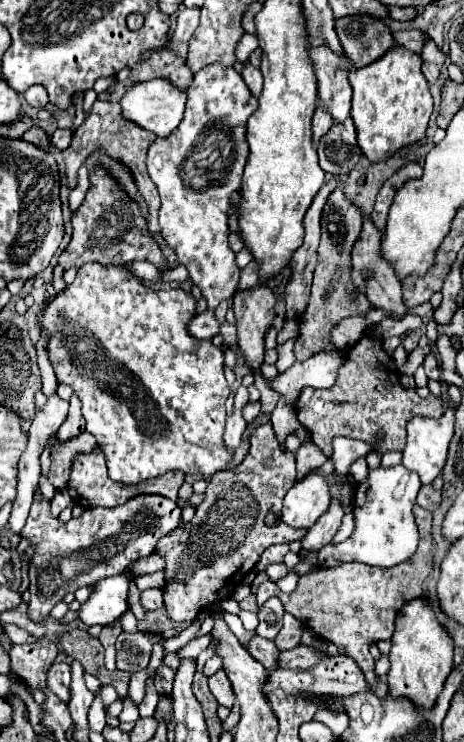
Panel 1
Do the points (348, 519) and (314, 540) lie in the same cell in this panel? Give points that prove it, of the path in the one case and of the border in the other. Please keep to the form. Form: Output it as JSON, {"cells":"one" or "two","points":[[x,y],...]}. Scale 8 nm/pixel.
{"cells":"two","points":[[332,544],[331,541],[334,539],[336,532],[338,532],[338,530],[340,529],[341,521],[345,514]]}

